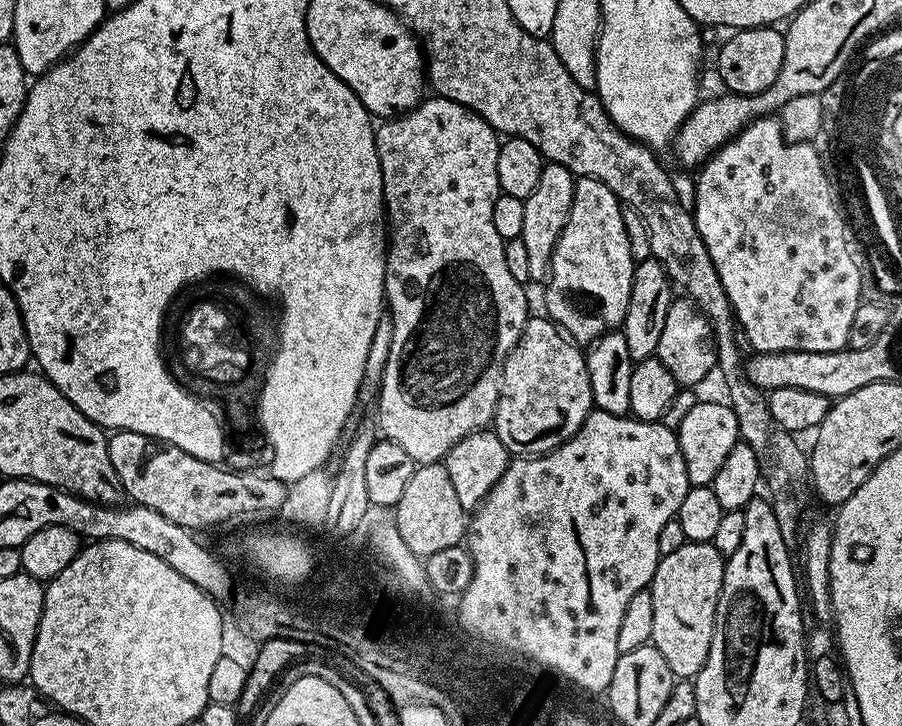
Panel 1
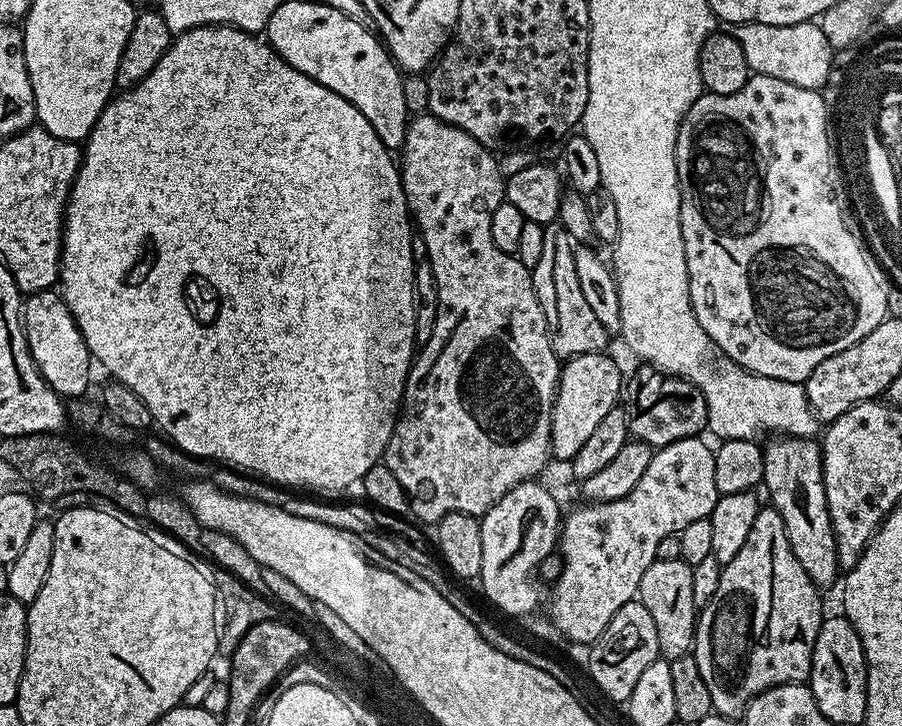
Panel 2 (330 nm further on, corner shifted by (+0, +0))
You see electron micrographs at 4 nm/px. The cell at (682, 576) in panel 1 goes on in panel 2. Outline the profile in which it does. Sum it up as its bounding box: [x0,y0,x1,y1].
[638,559,698,661]

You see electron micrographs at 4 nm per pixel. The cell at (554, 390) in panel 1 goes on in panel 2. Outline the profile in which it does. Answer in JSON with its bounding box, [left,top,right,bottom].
[550,352,622,462]

